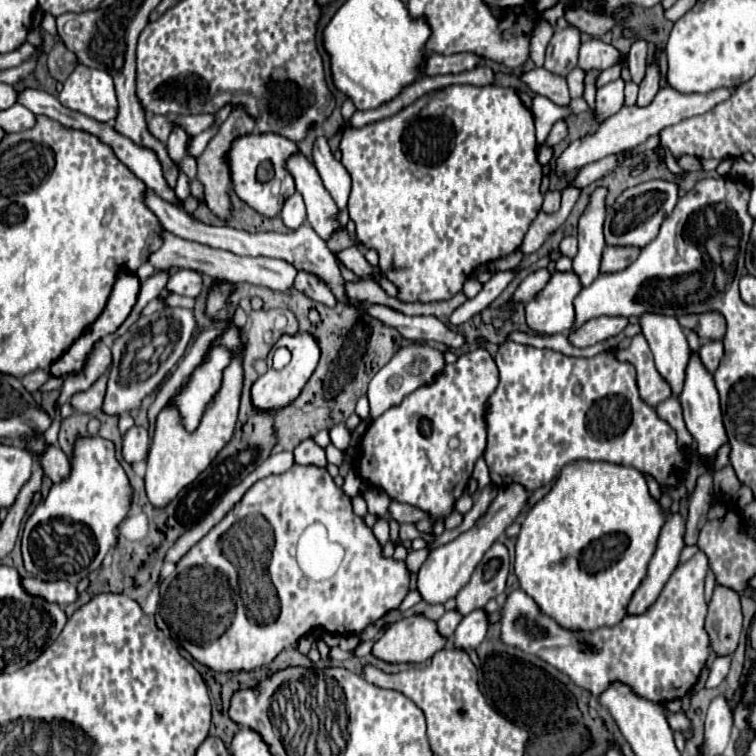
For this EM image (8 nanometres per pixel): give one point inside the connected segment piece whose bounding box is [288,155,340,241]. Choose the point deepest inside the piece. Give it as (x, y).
(322, 213)

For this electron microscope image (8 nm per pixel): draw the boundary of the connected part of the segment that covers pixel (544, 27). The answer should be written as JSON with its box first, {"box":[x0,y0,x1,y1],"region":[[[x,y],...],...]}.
{"box":[530,20,553,67],"region":[[[539,20],[530,40],[530,58],[535,66],[543,67],[546,47],[553,35],[553,27],[544,20]]]}

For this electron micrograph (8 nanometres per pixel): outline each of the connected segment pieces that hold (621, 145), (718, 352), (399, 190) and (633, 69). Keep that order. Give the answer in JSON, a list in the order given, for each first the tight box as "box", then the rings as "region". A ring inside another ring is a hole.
[{"box":[554,89,734,177],"region":[[[660,89],[658,95],[654,97],[654,101],[648,107],[636,107],[636,105],[634,107],[622,107],[616,115],[608,117],[598,127],[598,131],[588,133],[586,137],[572,141],[564,149],[564,153],[560,157],[556,157],[556,161],[554,161],[556,163],[556,175],[570,177],[588,163],[600,161],[600,159],[604,159],[608,155],[614,155],[614,153],[634,149],[636,145],[644,143],[650,135],[660,133],[664,127],[676,125],[678,121],[682,121],[686,117],[694,117],[694,115],[702,115],[702,113],[710,111],[714,105],[726,101],[732,91],[734,89],[716,89],[712,93],[678,93],[674,89]]]},{"box":[698,341,724,373],"region":[[[708,341],[708,343],[704,343],[704,345],[700,347],[700,353],[698,353],[702,365],[704,365],[710,373],[716,371],[722,355],[724,355],[724,347],[722,347],[720,341]]]},{"box":[340,85,542,303],"region":[[[448,85],[444,89],[430,91],[410,103],[406,109],[398,111],[394,117],[364,125],[360,129],[346,127],[340,141],[342,151],[342,165],[348,169],[352,177],[352,193],[348,201],[350,219],[356,223],[356,235],[360,243],[368,249],[376,249],[380,255],[380,267],[386,273],[386,277],[400,289],[398,299],[412,303],[412,301],[442,301],[452,299],[464,285],[464,281],[470,277],[472,271],[478,267],[496,261],[500,257],[506,257],[514,253],[530,223],[538,215],[542,207],[542,195],[540,195],[540,181],[542,181],[542,167],[536,161],[536,135],[534,135],[534,117],[530,109],[520,101],[518,93],[514,89],[504,89],[496,85]]]},{"box":[628,39,648,83],"region":[[[636,39],[628,53],[628,69],[634,83],[642,83],[648,69],[648,45],[644,39]]]}]

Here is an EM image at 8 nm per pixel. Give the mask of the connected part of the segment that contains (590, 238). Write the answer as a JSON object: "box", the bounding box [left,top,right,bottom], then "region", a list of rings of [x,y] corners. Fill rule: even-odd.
{"box":[572,189,606,287],"region":[[[596,189],[578,223],[578,253],[572,259],[572,271],[578,275],[582,287],[588,287],[600,275],[600,259],[606,247],[602,233],[604,199],[606,189]]]}

